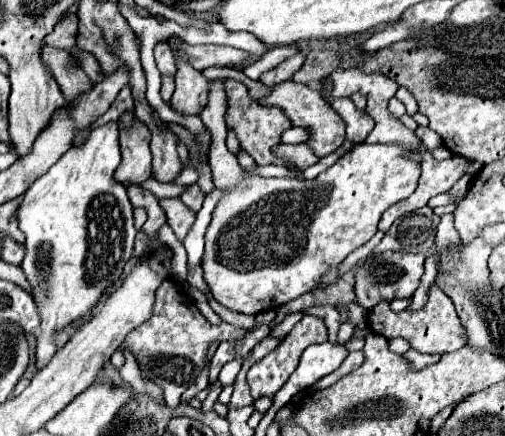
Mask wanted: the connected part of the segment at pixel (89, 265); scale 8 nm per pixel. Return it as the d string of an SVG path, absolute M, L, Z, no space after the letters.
M108 122L94 128L80 146L72 146L22 194L16 218L26 236L26 256L20 266L32 286L40 316L36 370L42 370L58 352L56 334L98 304L102 294L120 280L124 264L132 256L136 228L126 188L112 178L118 164L118 124Z

